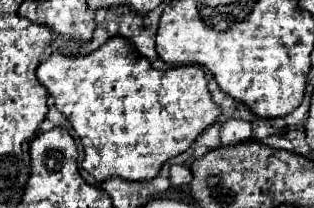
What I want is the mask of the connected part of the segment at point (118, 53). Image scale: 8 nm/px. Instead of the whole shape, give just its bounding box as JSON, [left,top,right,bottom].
[38,36,222,180]

